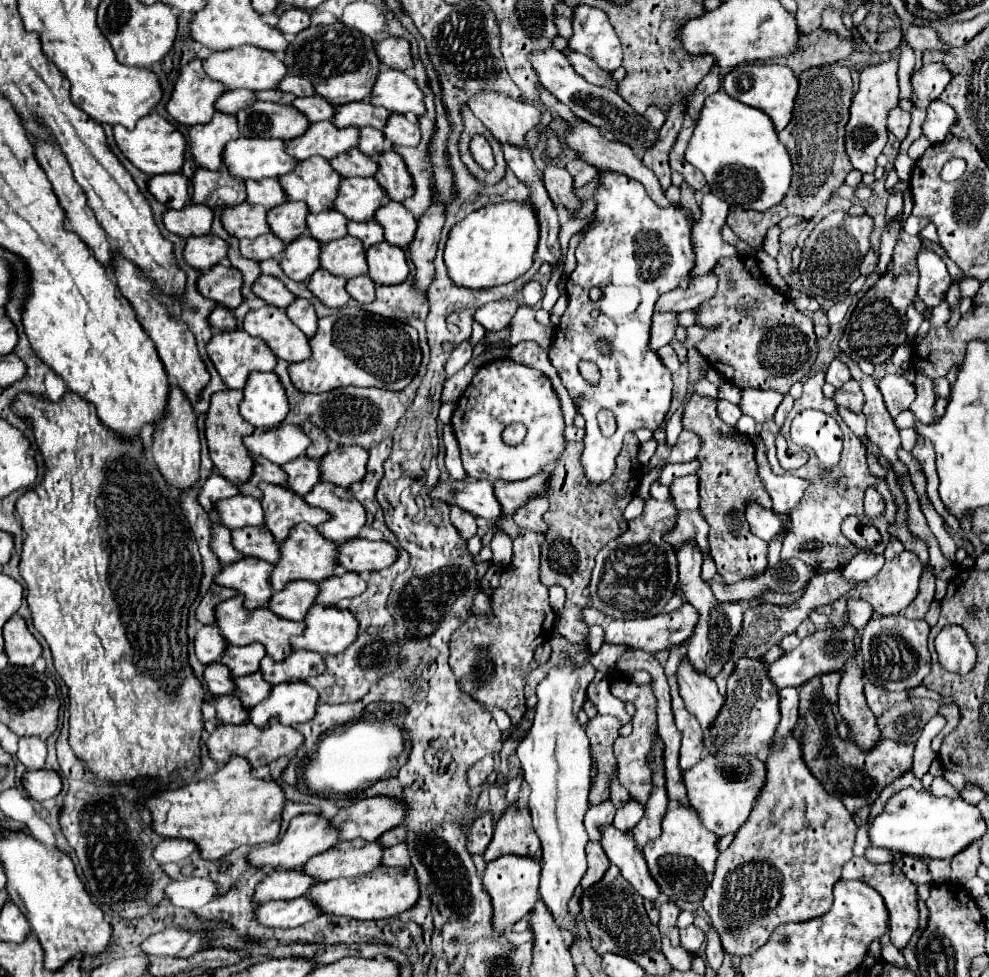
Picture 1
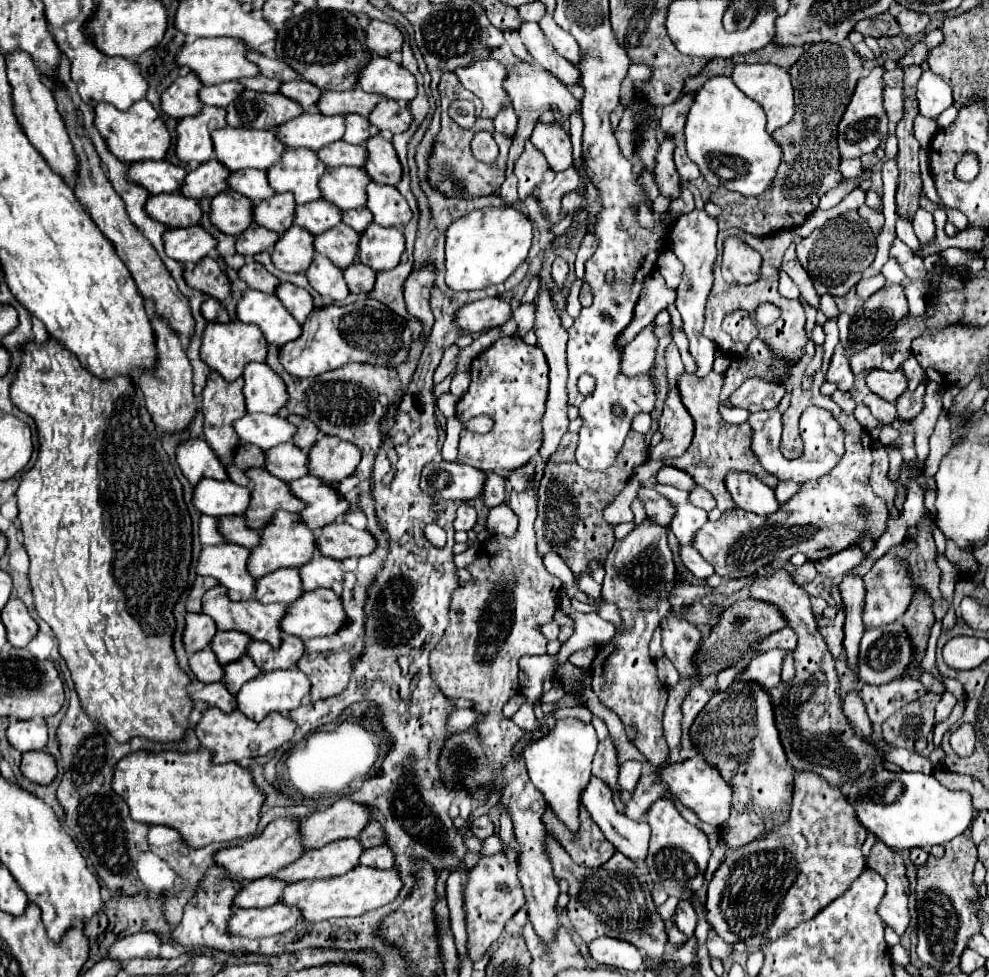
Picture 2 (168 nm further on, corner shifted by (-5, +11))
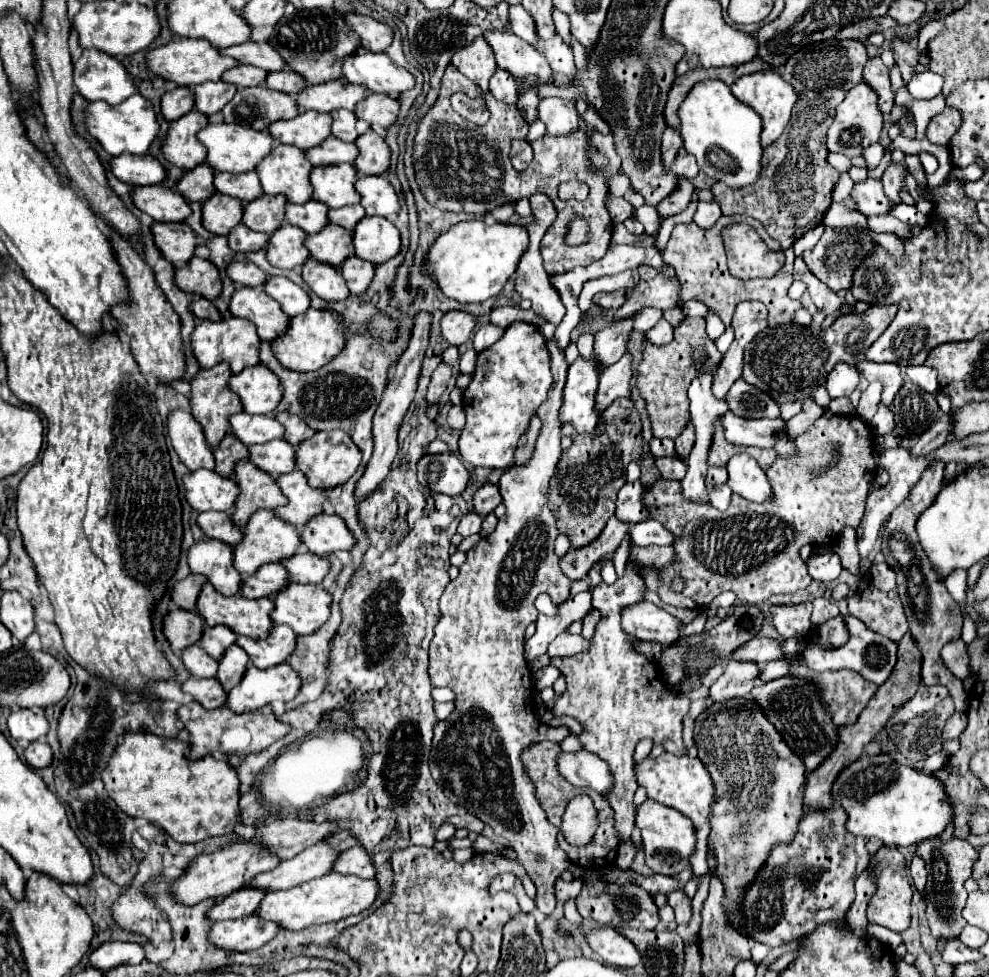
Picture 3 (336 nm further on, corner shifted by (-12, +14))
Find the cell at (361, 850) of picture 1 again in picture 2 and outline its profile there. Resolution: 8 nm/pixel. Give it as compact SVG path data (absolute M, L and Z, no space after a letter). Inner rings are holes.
M340 839L340 841L332 841L328 845L324 845L324 849L308 849L304 851L294 863L286 865L284 869L280 869L274 879L284 881L284 883L296 883L296 881L304 881L304 879L328 879L328 877L336 877L342 875L350 869L354 869L358 865L360 853L364 849L360 847L358 839Z

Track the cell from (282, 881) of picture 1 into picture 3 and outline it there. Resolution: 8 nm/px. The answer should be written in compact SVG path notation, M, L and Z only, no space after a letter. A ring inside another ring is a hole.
M241 888L225 898L221 898L209 912L207 916L217 922L217 920L229 920L229 918L245 918L255 914L259 908L261 900L265 898L265 890L255 890L255 888Z

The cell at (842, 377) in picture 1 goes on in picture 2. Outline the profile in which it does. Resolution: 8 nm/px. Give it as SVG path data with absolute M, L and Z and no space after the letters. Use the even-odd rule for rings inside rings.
M836 351L830 359L828 371L826 371L826 381L836 383L840 391L850 391L854 385L854 373L850 369L848 357L844 351Z

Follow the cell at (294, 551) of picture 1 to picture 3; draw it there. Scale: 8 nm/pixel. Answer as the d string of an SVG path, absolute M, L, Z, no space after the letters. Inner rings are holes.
M259 510L251 516L251 522L245 528L243 542L239 542L239 546L235 546L235 568L243 574L243 578L251 576L263 564L281 562L281 560L287 560L287 558L295 556L301 544L303 544L301 534L293 524L283 522L281 518L277 518L273 514L273 510Z

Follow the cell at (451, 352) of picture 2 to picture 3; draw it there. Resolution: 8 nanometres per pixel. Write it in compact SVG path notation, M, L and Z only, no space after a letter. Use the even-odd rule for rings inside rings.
M445 362L433 372L431 384L429 384L429 390L427 390L427 402L429 404L435 404L435 402L441 400L441 394L445 392L451 376L453 376L453 366L445 364Z

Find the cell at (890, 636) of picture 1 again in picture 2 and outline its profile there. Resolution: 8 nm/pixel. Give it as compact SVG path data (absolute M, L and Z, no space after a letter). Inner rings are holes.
M900 621L892 625L882 625L876 629L866 629L860 641L860 653L858 653L858 681L868 685L882 685L890 683L898 677L902 677L904 669L912 661L912 645L906 637L906 631Z

